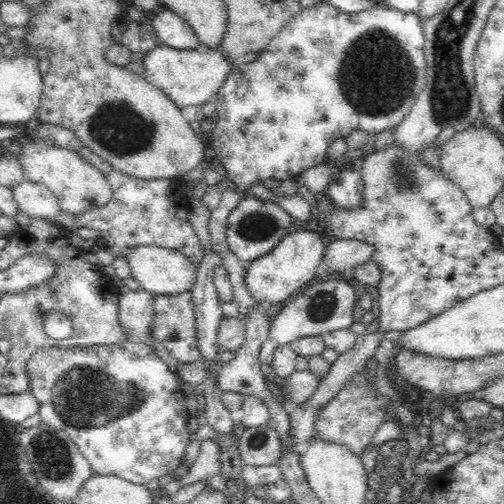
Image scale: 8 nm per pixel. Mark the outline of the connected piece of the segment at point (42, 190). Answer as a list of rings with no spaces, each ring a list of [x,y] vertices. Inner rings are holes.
[[[22,180],[18,186],[12,188],[12,194],[20,210],[28,216],[55,220],[62,211],[58,199],[47,186],[39,182]]]

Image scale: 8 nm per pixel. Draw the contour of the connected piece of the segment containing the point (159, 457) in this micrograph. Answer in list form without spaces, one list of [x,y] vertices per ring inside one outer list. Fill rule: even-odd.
[[[134,340],[102,346],[78,346],[70,349],[46,346],[46,348],[38,350],[26,362],[26,375],[28,375],[28,380],[30,381],[30,393],[38,399],[38,413],[42,418],[42,422],[68,434],[72,441],[78,445],[80,452],[86,457],[88,463],[90,463],[95,475],[113,475],[136,485],[153,486],[161,477],[170,475],[182,465],[184,451],[193,436],[186,426],[191,415],[184,408],[185,394],[180,387],[180,379],[170,370],[166,362],[156,355],[156,351],[152,346],[145,345],[144,342],[134,342]]]

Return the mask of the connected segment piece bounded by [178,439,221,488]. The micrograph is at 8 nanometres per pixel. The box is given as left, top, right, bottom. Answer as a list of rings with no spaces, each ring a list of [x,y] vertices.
[[[213,439],[201,441],[199,456],[196,462],[188,470],[188,474],[184,478],[180,478],[180,486],[192,486],[203,480],[207,480],[210,476],[220,473],[219,446]]]

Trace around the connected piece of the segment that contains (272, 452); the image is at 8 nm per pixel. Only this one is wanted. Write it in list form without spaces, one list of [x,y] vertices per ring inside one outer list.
[[[271,419],[264,426],[246,426],[237,442],[237,447],[243,464],[247,466],[278,465],[283,454],[282,441]]]

